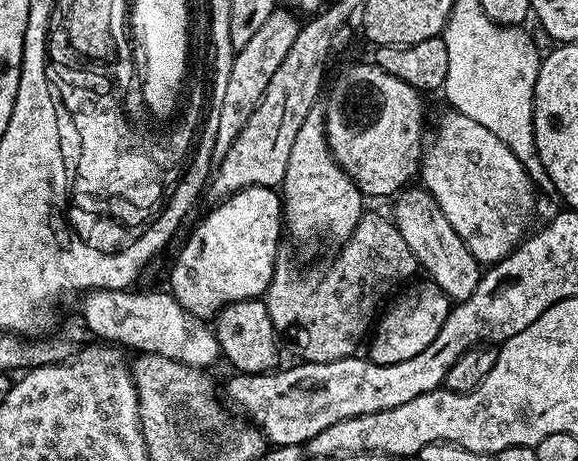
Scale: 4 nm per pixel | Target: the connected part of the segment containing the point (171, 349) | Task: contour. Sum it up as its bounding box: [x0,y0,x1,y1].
[81,289,219,369]

